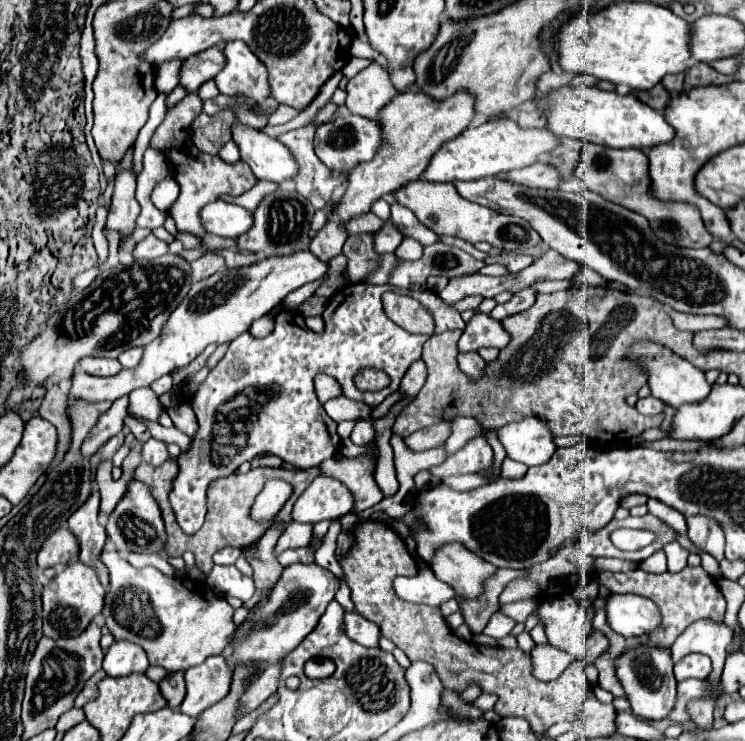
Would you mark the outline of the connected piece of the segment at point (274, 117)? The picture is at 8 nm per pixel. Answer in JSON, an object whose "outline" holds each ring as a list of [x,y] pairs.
{"outline":[[[280,104],[280,106],[268,116],[268,124],[272,124],[272,126],[274,126],[274,124],[284,124],[284,122],[292,120],[296,114],[298,114],[298,112],[296,112],[294,108]]]}

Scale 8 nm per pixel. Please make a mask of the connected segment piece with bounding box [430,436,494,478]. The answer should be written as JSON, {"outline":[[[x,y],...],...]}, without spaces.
{"outline":[[[484,436],[470,440],[464,448],[460,448],[456,454],[448,456],[446,462],[440,466],[430,468],[432,476],[446,478],[446,476],[458,476],[458,474],[470,474],[470,472],[482,472],[494,466],[492,448],[486,442]]]}

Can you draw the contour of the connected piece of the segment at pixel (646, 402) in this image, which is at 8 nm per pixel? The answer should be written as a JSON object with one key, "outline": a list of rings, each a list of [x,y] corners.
{"outline":[[[648,396],[648,398],[640,398],[638,404],[636,404],[636,410],[644,416],[654,416],[654,414],[660,414],[664,410],[664,402],[662,400],[656,400],[654,396]]]}

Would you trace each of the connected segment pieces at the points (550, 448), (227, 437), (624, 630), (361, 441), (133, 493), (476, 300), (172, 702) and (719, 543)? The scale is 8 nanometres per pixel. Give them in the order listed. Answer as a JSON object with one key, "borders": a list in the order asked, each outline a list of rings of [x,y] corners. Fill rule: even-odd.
{"borders":[[[[524,416],[498,428],[498,438],[506,454],[526,466],[538,466],[552,458],[556,444],[550,426],[540,416]]],[[[368,282],[340,288],[332,300],[332,322],[328,322],[322,334],[308,330],[300,312],[282,310],[274,318],[272,334],[254,338],[244,332],[232,340],[226,356],[218,362],[216,368],[210,370],[194,394],[190,394],[190,404],[198,416],[200,428],[192,440],[190,452],[180,456],[180,470],[170,492],[174,516],[186,534],[194,534],[204,524],[208,484],[216,478],[230,476],[242,462],[250,462],[254,456],[262,454],[276,454],[296,468],[312,468],[334,456],[340,446],[340,438],[336,432],[336,422],[328,420],[328,414],[316,396],[316,374],[334,376],[342,386],[344,396],[364,402],[372,408],[382,404],[394,390],[398,390],[408,366],[422,358],[422,346],[428,336],[406,332],[390,318],[386,318],[380,300],[386,290],[390,290],[388,284],[374,286]],[[366,368],[386,372],[392,380],[390,386],[368,392],[358,390],[354,378]],[[246,388],[262,390],[262,396],[270,398],[266,406],[254,402],[254,398],[250,398],[250,404],[240,400],[234,402],[234,396]]],[[[612,594],[606,610],[610,628],[624,638],[652,634],[662,622],[660,608],[650,598],[638,594]]],[[[358,420],[356,426],[354,426],[354,430],[352,430],[352,434],[350,434],[350,440],[352,440],[354,444],[358,444],[358,446],[364,446],[364,444],[368,444],[368,442],[374,440],[374,434],[376,434],[376,432],[374,432],[374,428],[372,428],[370,422]]],[[[132,480],[132,484],[128,484],[128,492],[124,492],[120,502],[108,516],[106,532],[120,552],[164,552],[164,520],[148,484],[140,480]]],[[[468,296],[468,298],[464,298],[464,300],[456,302],[456,304],[452,304],[452,306],[454,306],[458,312],[462,312],[462,310],[476,310],[480,302],[482,302],[480,296]]],[[[172,672],[160,682],[160,692],[170,708],[178,708],[184,700],[184,672]]],[[[690,516],[686,518],[688,538],[702,550],[710,552],[718,562],[724,558],[724,530],[708,516]]]]}

